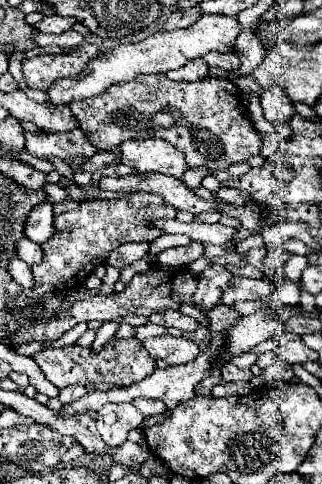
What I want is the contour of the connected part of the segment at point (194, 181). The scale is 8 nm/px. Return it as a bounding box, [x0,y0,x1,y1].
[182,167,208,189]

